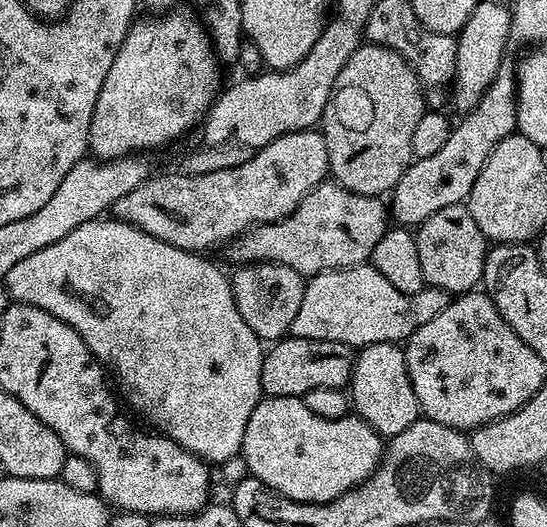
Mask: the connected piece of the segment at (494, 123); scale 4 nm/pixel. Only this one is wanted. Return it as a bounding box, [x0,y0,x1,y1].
[390,60,517,228]

